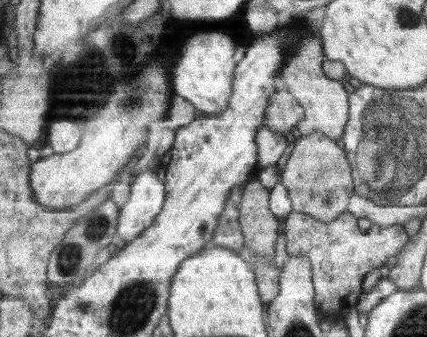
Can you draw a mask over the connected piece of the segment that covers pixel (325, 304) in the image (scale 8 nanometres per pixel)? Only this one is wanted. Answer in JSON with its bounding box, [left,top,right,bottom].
[285,210,409,320]

